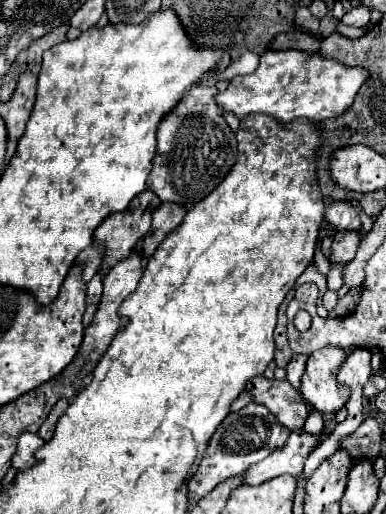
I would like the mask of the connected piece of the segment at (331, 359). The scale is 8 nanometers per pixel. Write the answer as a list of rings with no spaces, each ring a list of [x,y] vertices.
[[[325,347],[309,355],[299,391],[313,409],[321,413],[333,413],[345,407],[351,391],[347,387],[341,387],[335,377],[341,363],[351,351],[355,349]]]

